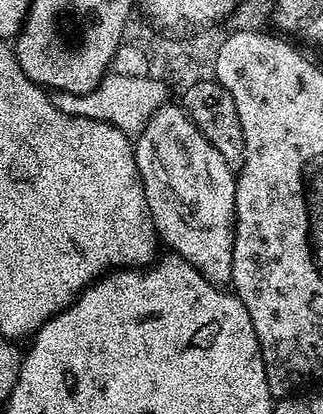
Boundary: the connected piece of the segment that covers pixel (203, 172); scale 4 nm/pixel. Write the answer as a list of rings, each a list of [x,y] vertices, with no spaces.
[[[172,103],[161,107],[145,123],[143,131],[136,138],[134,151],[148,209],[160,242],[198,269],[212,283],[218,286],[230,284],[236,227],[234,207],[237,180],[234,170],[226,164],[223,155],[203,137],[188,112],[182,106],[175,107]]]

